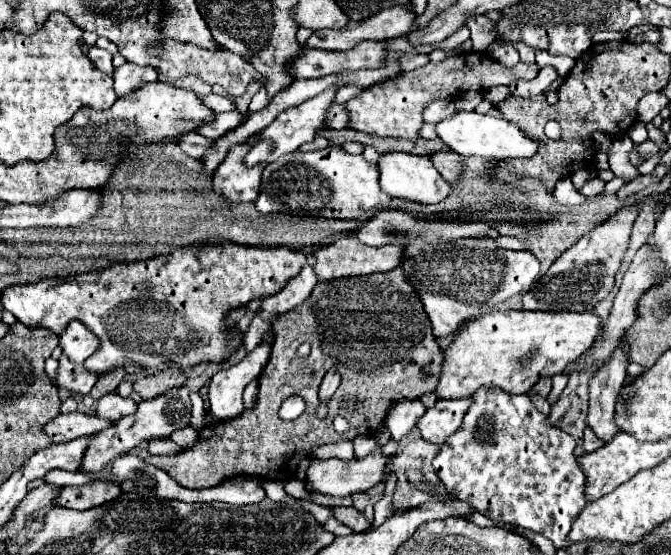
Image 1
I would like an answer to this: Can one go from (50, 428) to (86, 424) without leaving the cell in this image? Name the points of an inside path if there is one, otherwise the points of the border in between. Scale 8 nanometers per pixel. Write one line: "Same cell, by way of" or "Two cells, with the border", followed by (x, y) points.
Same cell, by way of (65, 424)

